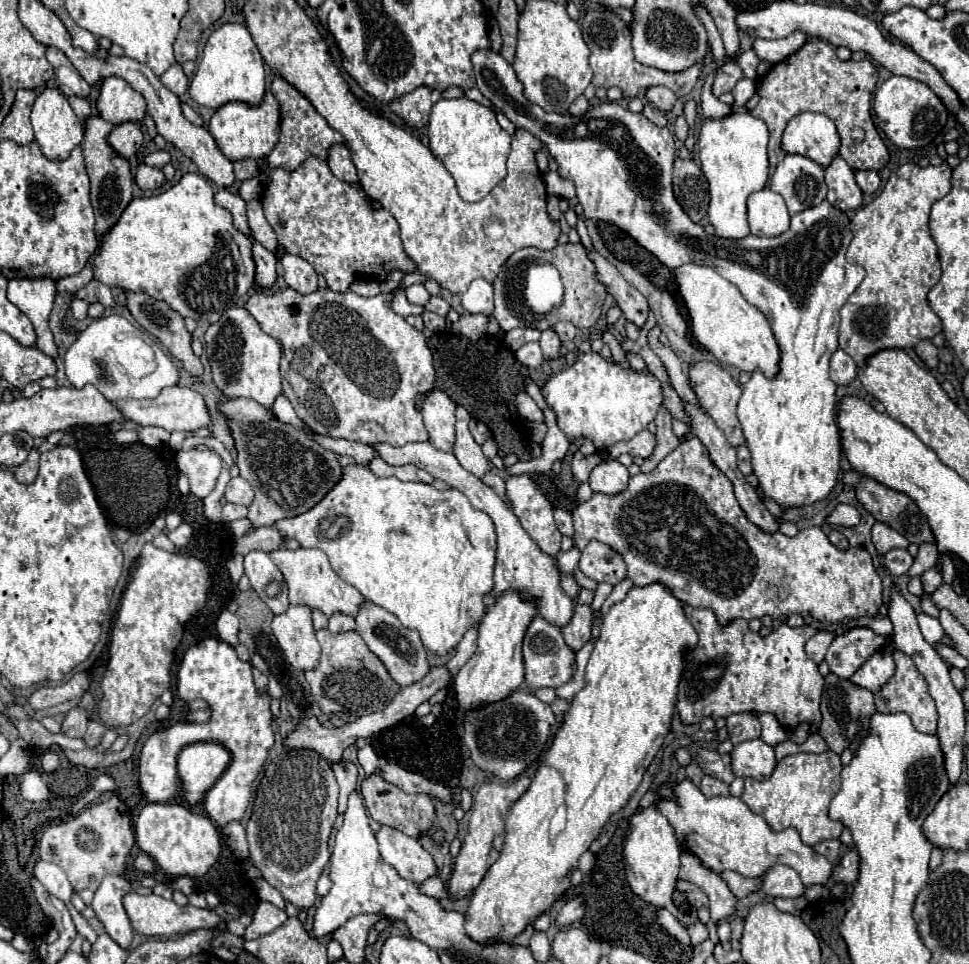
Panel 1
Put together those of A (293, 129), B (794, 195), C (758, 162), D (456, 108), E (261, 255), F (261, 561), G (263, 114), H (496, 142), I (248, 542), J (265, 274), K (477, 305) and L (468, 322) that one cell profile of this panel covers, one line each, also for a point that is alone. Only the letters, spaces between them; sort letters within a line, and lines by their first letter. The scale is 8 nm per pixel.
A
B
C
D H
E J
F
G
I
K
L

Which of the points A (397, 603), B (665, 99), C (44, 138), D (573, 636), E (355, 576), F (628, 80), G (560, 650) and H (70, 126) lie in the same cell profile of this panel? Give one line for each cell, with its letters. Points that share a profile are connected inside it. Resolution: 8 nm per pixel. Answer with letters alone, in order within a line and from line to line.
A E
B
C H
D
F
G

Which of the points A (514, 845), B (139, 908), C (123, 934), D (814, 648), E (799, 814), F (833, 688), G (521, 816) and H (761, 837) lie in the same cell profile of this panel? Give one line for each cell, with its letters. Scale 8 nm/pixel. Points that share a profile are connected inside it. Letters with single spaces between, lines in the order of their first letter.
A G
B
C
D
E
F
H

